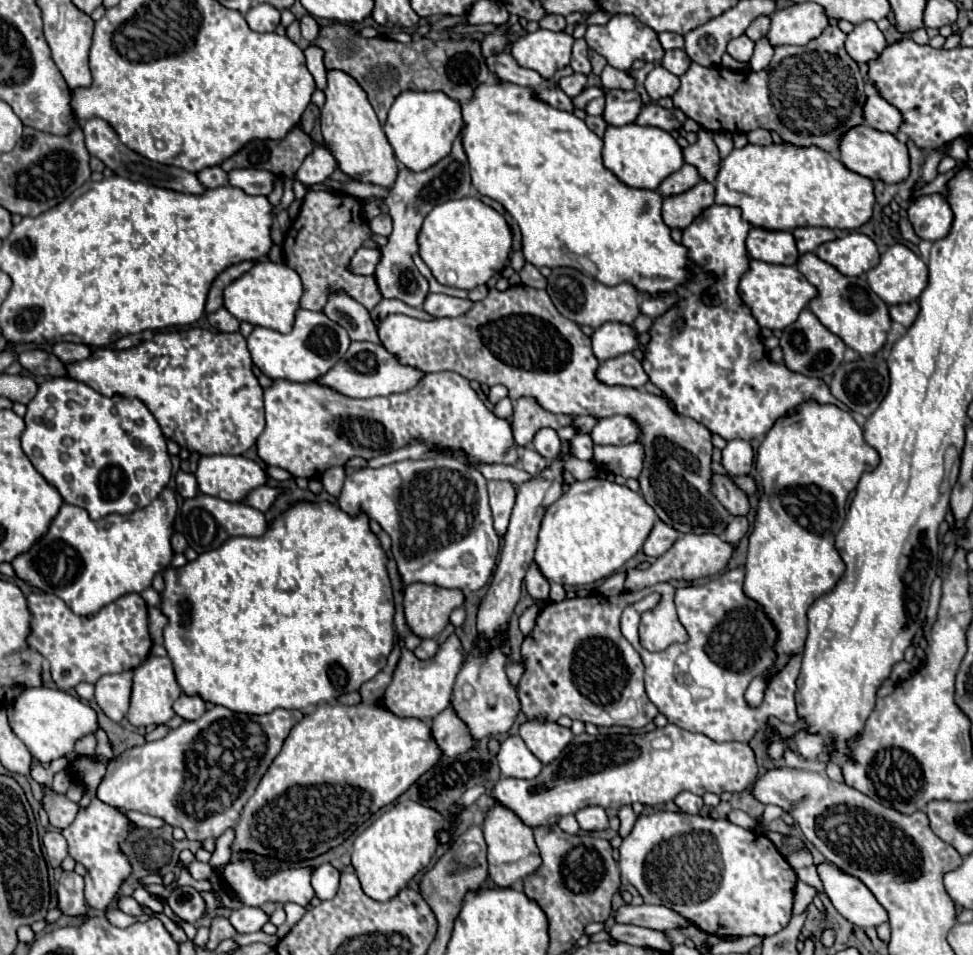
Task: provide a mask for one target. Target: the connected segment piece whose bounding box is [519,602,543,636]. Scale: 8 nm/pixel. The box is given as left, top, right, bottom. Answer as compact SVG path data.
M533 602L533 604L519 616L519 628L521 628L521 632L523 632L525 636L533 630L533 626L535 626L535 618L537 618L537 614L539 614L541 608L543 608L541 602Z

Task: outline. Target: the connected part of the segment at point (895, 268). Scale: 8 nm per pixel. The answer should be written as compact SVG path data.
M895 244L883 256L879 266L867 272L871 290L889 306L919 298L927 284L927 266L907 246Z

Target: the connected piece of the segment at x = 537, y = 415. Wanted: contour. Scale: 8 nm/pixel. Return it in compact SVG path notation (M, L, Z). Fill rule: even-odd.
M519 398L515 402L515 412L513 412L513 420L511 420L511 428L513 428L513 438L517 446L527 446L535 432L549 426L549 428L563 428L569 426L573 422L573 416L567 414L551 414L547 410L543 410L533 398Z

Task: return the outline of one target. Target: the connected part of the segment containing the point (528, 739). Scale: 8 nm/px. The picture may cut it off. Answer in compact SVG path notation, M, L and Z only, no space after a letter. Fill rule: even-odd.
M531 720L521 724L519 736L525 740L527 748L543 764L551 764L553 760L557 760L573 738L569 728L563 728L555 722L543 722L543 720Z

